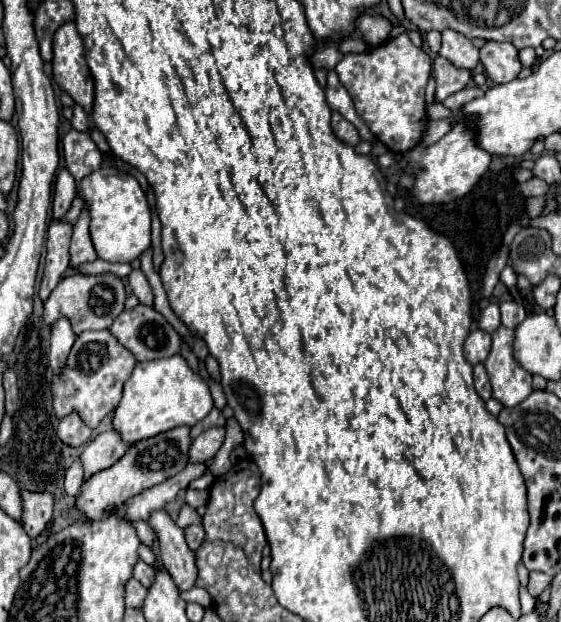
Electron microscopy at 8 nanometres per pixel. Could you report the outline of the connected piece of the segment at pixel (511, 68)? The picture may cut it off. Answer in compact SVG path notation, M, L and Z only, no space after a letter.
M486 42L480 48L480 62L484 64L488 78L492 78L496 84L514 80L522 70L518 50L510 42Z

